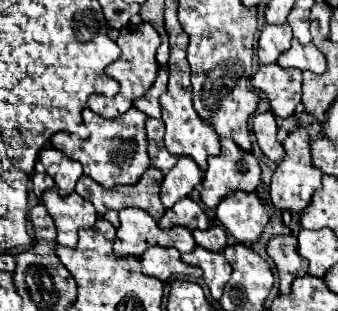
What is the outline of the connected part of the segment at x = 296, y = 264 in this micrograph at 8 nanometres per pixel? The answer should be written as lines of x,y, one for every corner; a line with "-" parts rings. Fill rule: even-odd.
276,236
268,242
268,256
274,260
280,276
280,294
290,292
290,284
298,276
308,274
308,260
296,252
294,236

